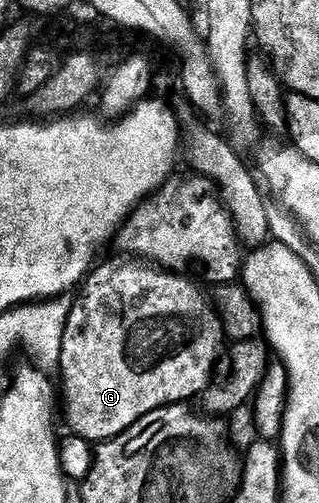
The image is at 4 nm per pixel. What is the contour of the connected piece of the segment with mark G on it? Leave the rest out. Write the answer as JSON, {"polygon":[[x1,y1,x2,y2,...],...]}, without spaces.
{"polygon":[[122,260,126,262,106,262,95,265,91,269,84,285,81,287,82,295,70,307,68,324,64,328,64,344,60,352,60,398,66,401,66,422,70,425,69,433,85,438,91,444,101,444,110,438,123,434,132,424,136,424,148,412,159,410,161,406,173,406,185,403,186,398,201,395,202,389,210,383,214,376,214,367,218,365,220,351,224,343,223,318,215,309,215,304,208,294,201,290,192,279,186,278,185,273,172,270,163,270,145,260]]}

